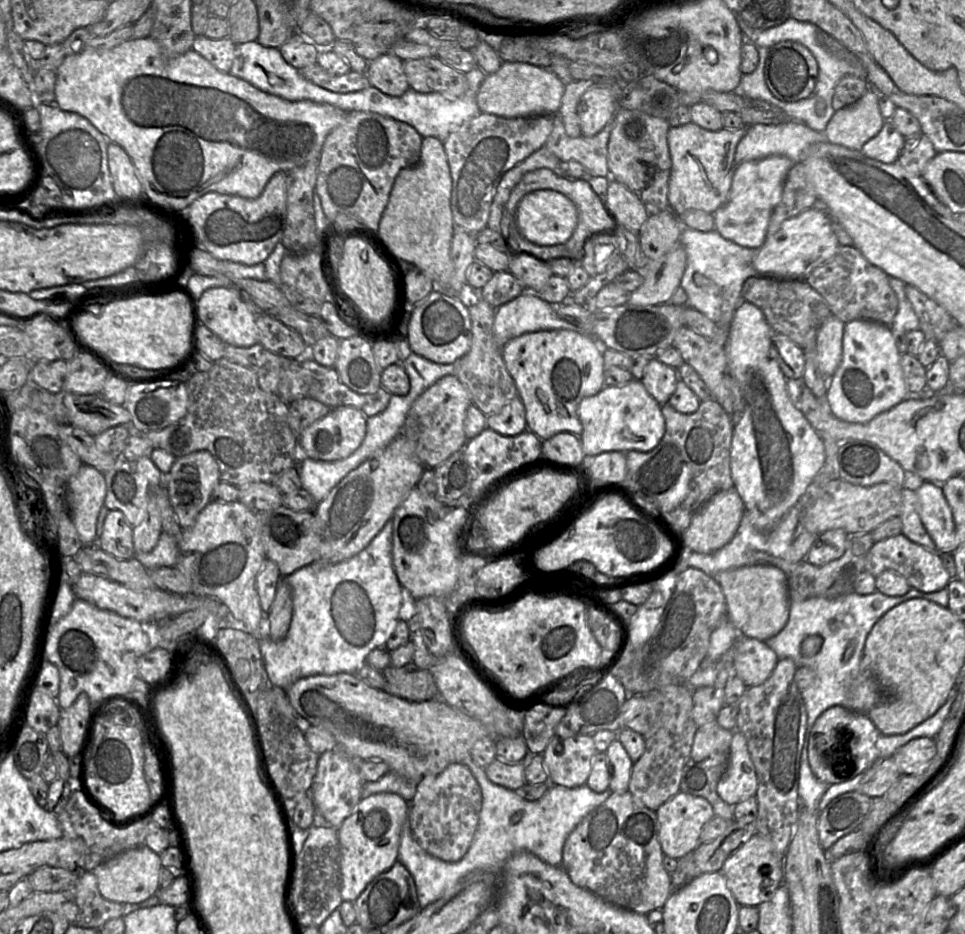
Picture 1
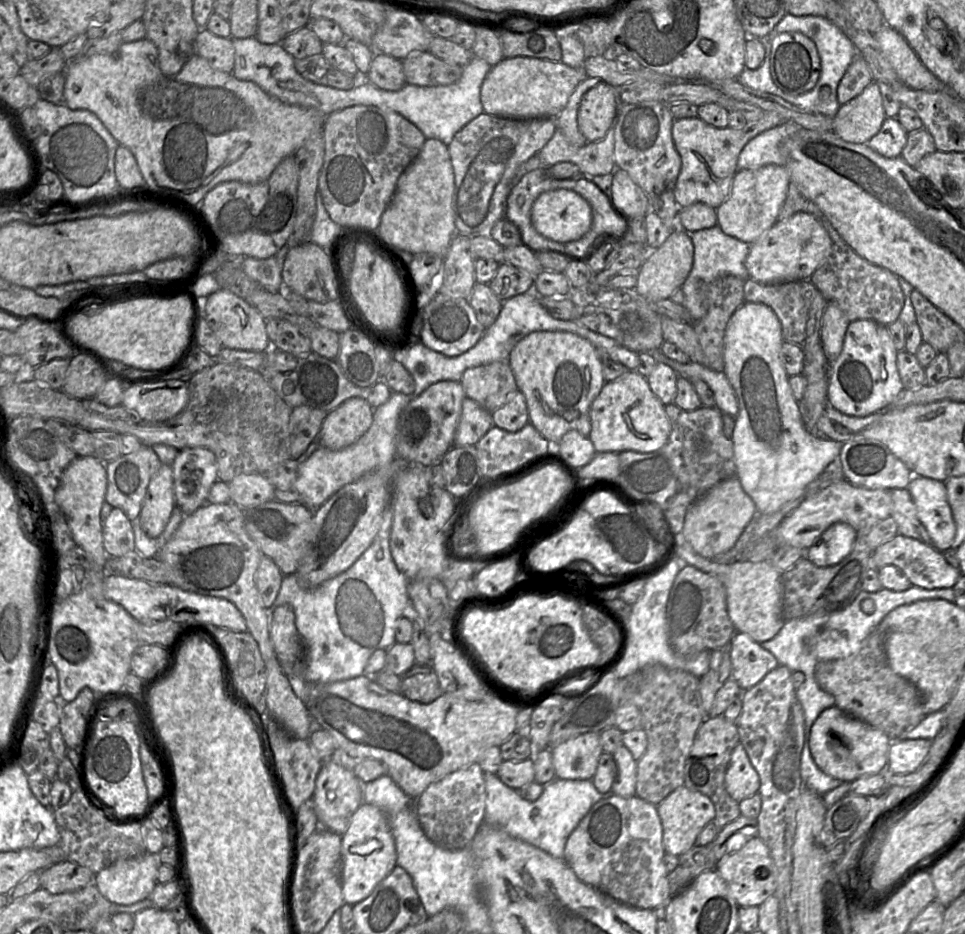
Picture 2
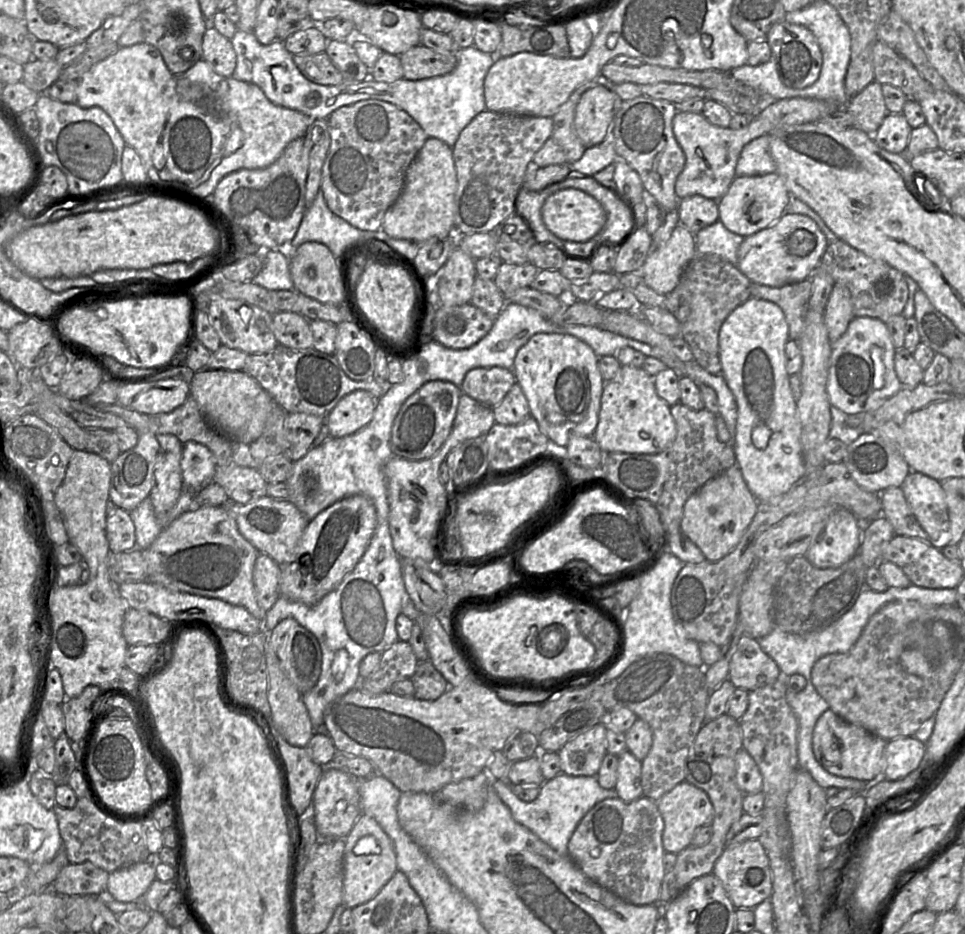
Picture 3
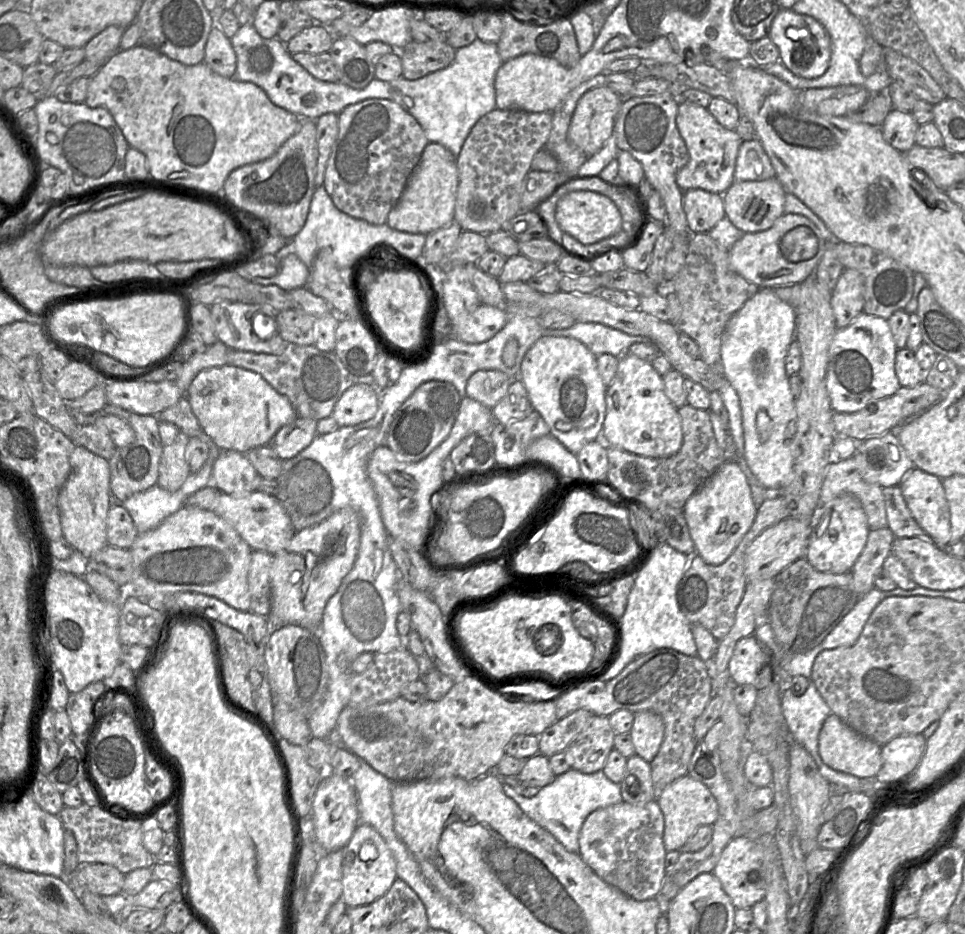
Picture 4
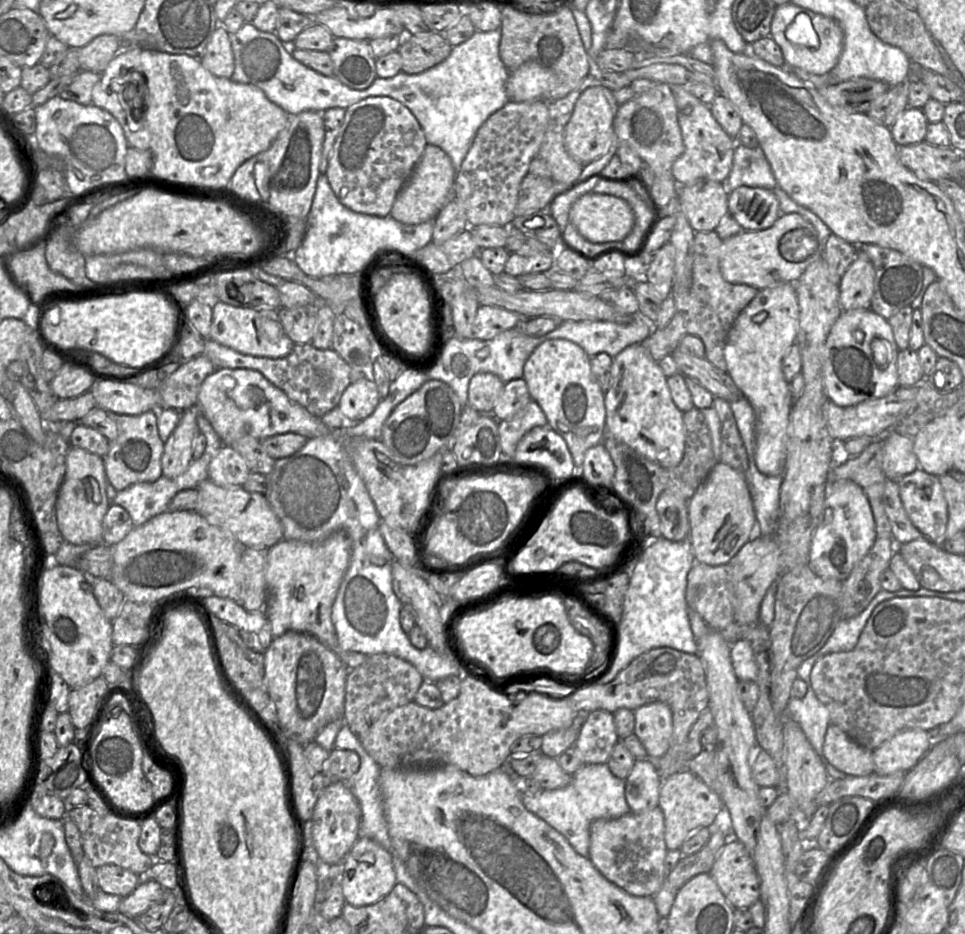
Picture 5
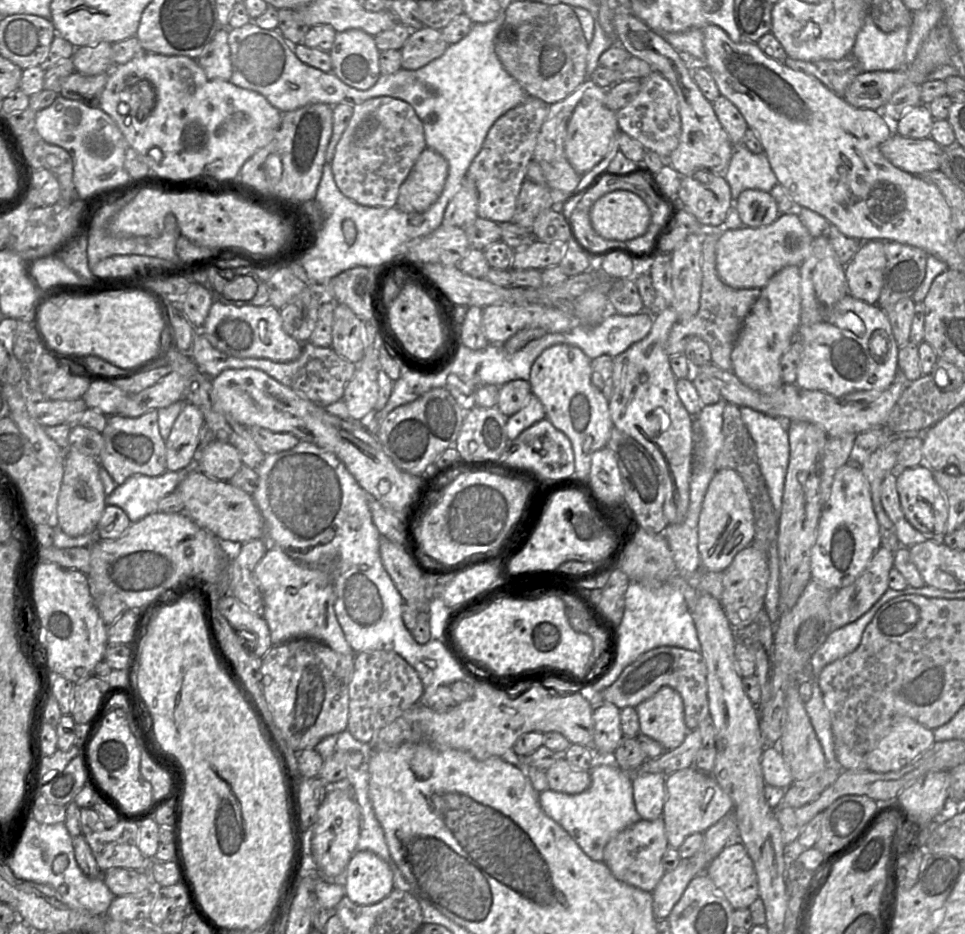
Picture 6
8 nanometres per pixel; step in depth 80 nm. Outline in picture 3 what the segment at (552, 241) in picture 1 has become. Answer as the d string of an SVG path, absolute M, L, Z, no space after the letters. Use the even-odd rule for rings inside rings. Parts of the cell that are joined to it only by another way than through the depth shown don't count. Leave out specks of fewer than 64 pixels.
M564 189L550 195L541 209L542 220L546 228L559 239L584 242L599 233L607 221L601 204L591 195L578 189Z

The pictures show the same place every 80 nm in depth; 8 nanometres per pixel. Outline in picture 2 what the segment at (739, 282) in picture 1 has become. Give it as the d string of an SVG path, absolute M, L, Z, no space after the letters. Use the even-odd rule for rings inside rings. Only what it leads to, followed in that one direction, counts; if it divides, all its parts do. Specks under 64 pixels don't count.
M718 225L689 234L694 246L694 257L691 271L681 286L684 293L682 305L689 311L692 321L698 321L706 314L706 309L700 296L700 284L711 282L717 277L727 274L743 280L748 279L749 275L745 260L750 250L750 244L726 235Z

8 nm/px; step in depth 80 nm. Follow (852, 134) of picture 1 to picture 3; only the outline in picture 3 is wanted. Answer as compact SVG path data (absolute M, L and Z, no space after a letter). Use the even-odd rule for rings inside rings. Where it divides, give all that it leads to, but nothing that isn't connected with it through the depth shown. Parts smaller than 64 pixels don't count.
M876 80L867 85L846 104L846 110L853 115L853 127L873 135L888 114L882 94L882 84Z

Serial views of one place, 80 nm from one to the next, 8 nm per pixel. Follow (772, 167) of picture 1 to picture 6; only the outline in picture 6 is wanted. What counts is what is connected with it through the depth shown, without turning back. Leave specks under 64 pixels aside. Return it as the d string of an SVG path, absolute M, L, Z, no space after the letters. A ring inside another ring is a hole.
M747 189L734 201L734 208L746 227L758 228L770 225L780 215L770 192Z

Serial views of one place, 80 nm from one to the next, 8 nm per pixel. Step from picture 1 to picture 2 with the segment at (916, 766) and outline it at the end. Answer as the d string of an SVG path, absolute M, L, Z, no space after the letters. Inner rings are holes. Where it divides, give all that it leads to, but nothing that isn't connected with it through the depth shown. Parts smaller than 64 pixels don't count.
M927 739L893 740L887 754L888 774L916 771L927 757L932 742Z

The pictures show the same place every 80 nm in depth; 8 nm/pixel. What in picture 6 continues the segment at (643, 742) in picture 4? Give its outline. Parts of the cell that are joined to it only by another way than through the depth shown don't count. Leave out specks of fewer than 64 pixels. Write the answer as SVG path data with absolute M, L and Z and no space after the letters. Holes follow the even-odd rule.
M669 686L661 687L635 709L639 733L659 742L667 751L680 746L689 732L682 697Z

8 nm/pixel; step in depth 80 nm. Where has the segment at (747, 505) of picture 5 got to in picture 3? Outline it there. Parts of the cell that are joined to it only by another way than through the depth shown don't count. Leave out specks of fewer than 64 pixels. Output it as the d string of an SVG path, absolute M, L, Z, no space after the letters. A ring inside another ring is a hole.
M737 464L731 466L693 493L684 505L681 530L709 562L718 562L739 543L752 522L759 501L751 493Z

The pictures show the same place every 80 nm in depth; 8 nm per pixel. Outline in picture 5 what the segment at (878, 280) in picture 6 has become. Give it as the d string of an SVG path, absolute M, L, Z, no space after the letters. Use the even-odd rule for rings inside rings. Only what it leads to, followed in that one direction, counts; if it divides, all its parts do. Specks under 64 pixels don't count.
M859 252L839 282L839 301L842 309L869 309L874 279L875 269L872 262L865 253Z

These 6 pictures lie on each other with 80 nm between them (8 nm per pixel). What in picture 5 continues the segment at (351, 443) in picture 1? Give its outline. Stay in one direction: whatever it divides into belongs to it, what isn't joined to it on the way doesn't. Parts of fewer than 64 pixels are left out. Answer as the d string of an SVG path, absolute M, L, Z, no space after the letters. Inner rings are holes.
M370 375L350 384L337 407L348 422L359 422L371 415L379 402L379 392Z

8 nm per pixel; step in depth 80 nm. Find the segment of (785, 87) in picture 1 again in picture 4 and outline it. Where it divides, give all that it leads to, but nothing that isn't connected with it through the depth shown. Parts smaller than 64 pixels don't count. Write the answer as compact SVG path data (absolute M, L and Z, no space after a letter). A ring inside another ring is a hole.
M781 9L772 21L768 37L779 50L779 61L794 75L814 79L823 75L831 58L831 39L826 29L814 18Z

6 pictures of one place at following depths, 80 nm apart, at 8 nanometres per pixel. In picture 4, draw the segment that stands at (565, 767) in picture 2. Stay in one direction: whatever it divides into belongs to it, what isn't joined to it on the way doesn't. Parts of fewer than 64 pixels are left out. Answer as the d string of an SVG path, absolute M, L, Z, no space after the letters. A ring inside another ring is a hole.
M595 715L564 751L571 769L585 774L602 770L614 749L615 734L608 717Z

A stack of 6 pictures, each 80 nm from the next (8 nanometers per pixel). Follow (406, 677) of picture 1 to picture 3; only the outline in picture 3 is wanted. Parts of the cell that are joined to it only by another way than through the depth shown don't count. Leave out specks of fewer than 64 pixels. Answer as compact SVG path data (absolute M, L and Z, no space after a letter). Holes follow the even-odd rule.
M428 661L419 662L410 678L414 686L414 698L434 701L450 687L442 674Z

